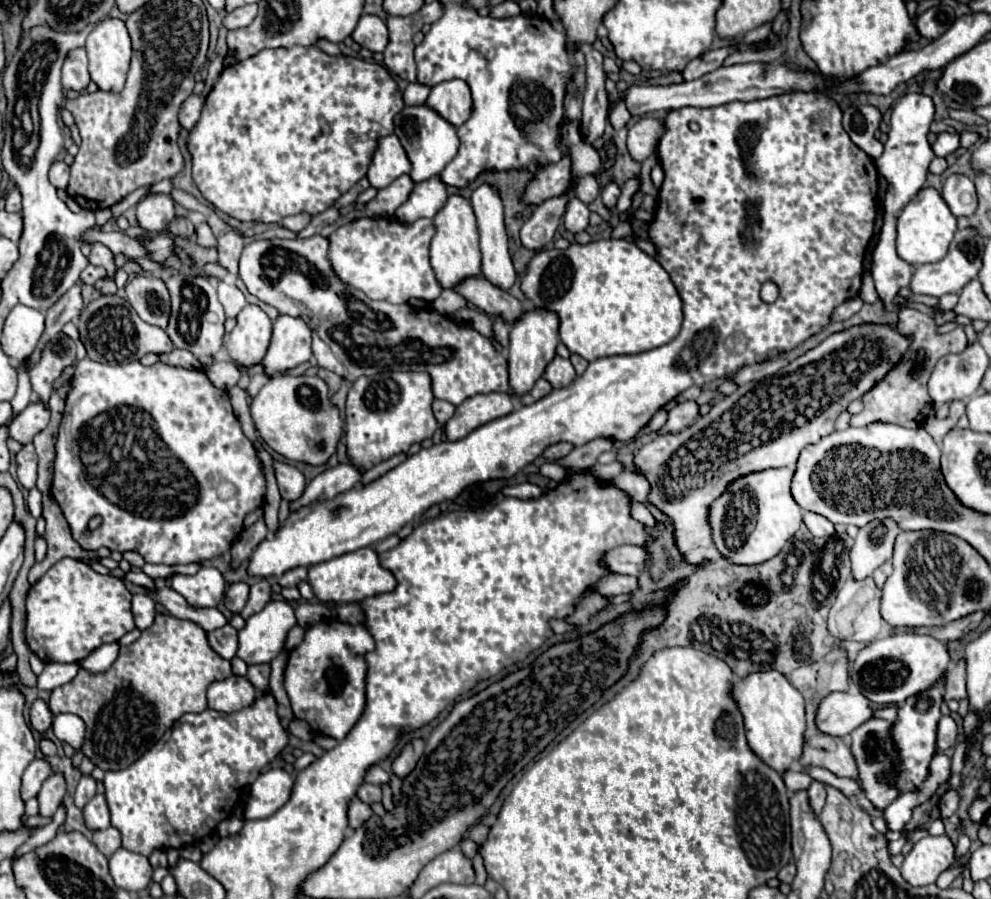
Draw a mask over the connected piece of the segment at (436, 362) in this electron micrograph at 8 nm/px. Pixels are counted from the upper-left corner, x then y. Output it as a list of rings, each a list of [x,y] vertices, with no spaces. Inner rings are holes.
[[[314,235],[310,239],[260,239],[260,241],[252,241],[244,247],[242,251],[242,257],[240,257],[240,279],[244,281],[244,285],[248,287],[248,291],[252,295],[256,295],[260,301],[272,305],[278,309],[278,313],[282,315],[298,315],[300,319],[306,319],[306,323],[310,323],[310,329],[312,329],[312,339],[314,335],[326,345],[326,351],[322,351],[322,347],[316,343],[316,361],[318,361],[318,367],[324,367],[324,369],[330,369],[334,371],[336,375],[340,375],[342,379],[346,381],[356,381],[358,377],[362,375],[376,375],[380,371],[424,371],[432,377],[432,391],[434,391],[434,397],[438,399],[444,399],[444,401],[450,401],[452,405],[460,405],[466,397],[472,397],[472,395],[478,395],[478,393],[508,393],[510,387],[508,387],[508,365],[506,365],[506,359],[502,353],[498,353],[494,349],[494,345],[490,343],[488,337],[482,337],[480,333],[476,333],[474,329],[466,327],[464,323],[458,323],[450,317],[444,317],[440,313],[436,313],[434,309],[416,309],[416,307],[410,307],[408,303],[404,305],[392,305],[388,301],[372,301],[368,299],[362,291],[350,287],[348,283],[342,283],[342,279],[338,279],[338,275],[334,275],[334,269],[330,267],[330,259],[328,259],[328,247],[330,247],[330,241],[328,237],[322,237],[322,235]],[[302,259],[312,267],[312,273],[304,273],[302,269]]]

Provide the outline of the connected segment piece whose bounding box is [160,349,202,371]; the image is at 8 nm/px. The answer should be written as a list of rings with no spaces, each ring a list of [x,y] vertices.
[[[174,349],[172,353],[162,353],[160,355],[160,361],[166,363],[166,365],[172,365],[172,367],[186,367],[186,369],[202,369],[200,361],[190,357],[188,351],[182,351],[182,349]]]

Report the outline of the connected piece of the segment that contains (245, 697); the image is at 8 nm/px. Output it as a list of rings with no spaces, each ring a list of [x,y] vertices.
[[[230,675],[224,681],[216,681],[208,689],[208,707],[220,713],[234,713],[248,707],[256,697],[254,685],[240,675]]]

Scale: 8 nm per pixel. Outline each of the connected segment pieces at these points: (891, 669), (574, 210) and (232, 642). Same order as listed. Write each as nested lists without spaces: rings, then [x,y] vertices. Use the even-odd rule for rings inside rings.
[[[896,633],[868,643],[858,653],[850,677],[860,693],[874,705],[900,705],[908,697],[934,687],[934,683],[948,673],[950,661],[948,647],[932,635]]]
[[[572,197],[572,199],[568,201],[568,205],[566,205],[566,217],[564,217],[566,229],[572,231],[572,233],[584,231],[584,229],[588,227],[588,217],[590,217],[588,207],[586,207],[580,199]]]
[[[232,625],[226,627],[218,627],[214,631],[208,633],[208,643],[210,647],[224,659],[232,659],[236,655],[238,649],[238,637],[236,637],[236,629]]]

